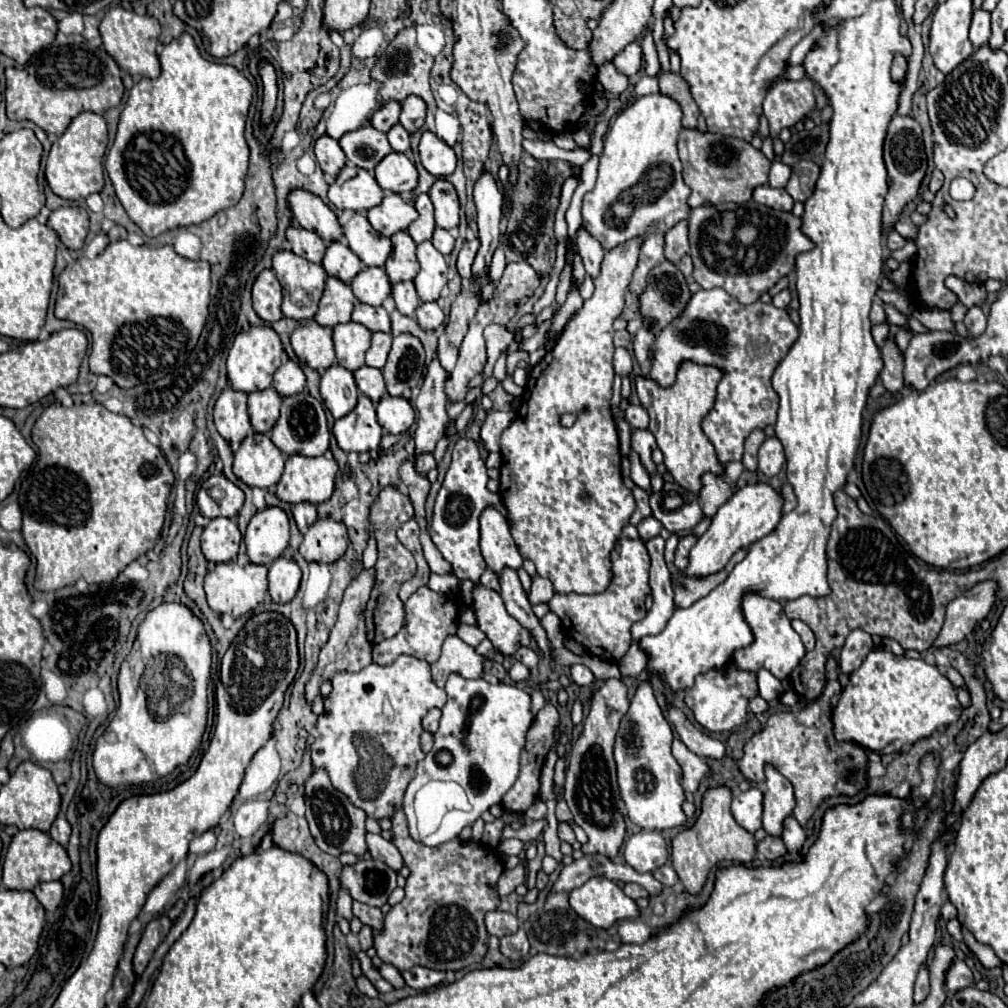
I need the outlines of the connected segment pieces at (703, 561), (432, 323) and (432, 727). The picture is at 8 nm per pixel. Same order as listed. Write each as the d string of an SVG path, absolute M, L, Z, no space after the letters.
M766 483L746 485L744 489L738 489L714 515L710 529L698 537L696 545L690 551L688 567L682 569L686 577L708 577L726 567L730 557L744 547L750 547L754 541L770 535L782 517L782 497L778 497L778 491L772 489Z
M422 303L416 309L416 321L424 331L434 331L444 323L446 315L436 303Z
M432 709L432 711L428 711L428 715L426 715L426 717L424 717L424 721L422 721L424 729L426 729L426 731L430 731L430 733L434 733L434 731L438 729L440 715L442 715L442 711L440 711L440 709Z

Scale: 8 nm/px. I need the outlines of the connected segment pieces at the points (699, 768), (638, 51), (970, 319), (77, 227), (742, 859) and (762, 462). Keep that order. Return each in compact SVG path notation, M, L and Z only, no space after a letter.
M674 739L672 743L672 753L674 757L678 759L682 771L684 771L684 779L682 779L682 785L684 785L684 791L686 793L694 793L698 791L700 783L706 779L710 767L706 763L704 757L692 753L680 739Z
M638 39L632 41L632 43L628 43L628 45L614 57L612 63L616 65L616 69L618 69L620 73L624 73L624 75L628 75L628 77L634 75L634 73L638 73L640 65L642 65L642 47L640 47Z
M974 305L974 307L968 309L968 313L964 317L964 325L966 325L966 329L968 329L968 333L972 337L978 337L978 335L984 333L984 329L986 329L986 315L984 315L980 305Z
M60 207L50 213L48 225L68 249L82 249L88 235L88 213L82 207Z
M718 787L710 789L704 795L702 803L702 813L698 815L696 823L680 831L674 841L672 841L672 865L674 871L678 873L684 889L690 895L698 895L708 879L708 873L712 867L716 867L720 861L734 861L734 863L752 863L756 857L756 839L752 833L746 833L742 829L732 813L730 813L730 803L732 803L732 793L728 787Z
M776 437L766 439L760 447L760 453L758 453L758 469L766 477L774 477L774 475L780 473L784 461L786 461L786 457L784 457L782 443Z

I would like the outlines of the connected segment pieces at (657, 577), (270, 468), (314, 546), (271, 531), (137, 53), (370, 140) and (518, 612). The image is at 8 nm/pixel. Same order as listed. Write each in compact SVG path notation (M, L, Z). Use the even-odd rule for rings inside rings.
M654 537L654 539L646 541L646 549L648 549L650 561L652 561L650 589L652 589L654 601L652 601L648 615L642 621L632 625L632 639L636 643L640 643L640 639L646 635L658 635L666 627L672 613L676 611L672 579L670 579L670 571L666 567L666 561L664 561L664 539Z
M256 435L254 443L242 443L234 455L234 475L248 487L274 487L284 471L286 455L268 435Z
M318 519L308 533L304 535L304 541L300 545L300 555L312 563L326 563L332 565L338 561L348 547L348 531L340 521L334 519Z
M268 507L248 523L244 543L250 563L270 567L288 547L288 517L280 507Z
M114 7L104 15L104 19L100 23L100 35L102 35L106 51L114 57L114 61L120 65L120 69L128 71L134 77L134 81L138 81L142 77L154 79L160 75L160 61L156 55L160 23L156 17L138 15L124 7Z
M372 125L346 133L340 139L340 147L352 165L362 167L368 173L374 173L374 167L392 151L386 135Z
M506 569L506 573L500 573L500 595L504 599L504 605L506 605L506 611L522 625L528 629L528 633L536 639L542 655L546 659L552 659L552 643L550 639L546 637L546 631L542 629L540 625L540 619L532 613L532 605L528 601L528 595L526 591L522 589L520 585L520 579L518 579L518 573L514 573L514 569Z

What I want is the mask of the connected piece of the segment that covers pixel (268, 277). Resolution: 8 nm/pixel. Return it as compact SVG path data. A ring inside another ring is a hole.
M266 269L258 275L252 287L252 301L254 301L254 311L262 321L272 323L282 319L282 311L280 311L282 287L272 269Z

